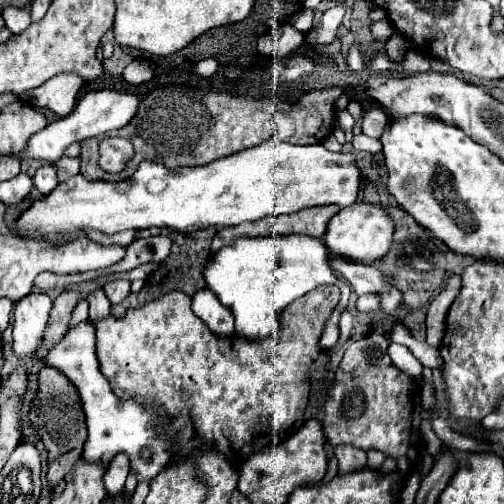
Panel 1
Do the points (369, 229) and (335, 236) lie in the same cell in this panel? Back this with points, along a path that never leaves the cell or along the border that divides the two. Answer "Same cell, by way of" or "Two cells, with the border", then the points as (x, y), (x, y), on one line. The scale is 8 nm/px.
Same cell, by way of (360, 238), (340, 242)

